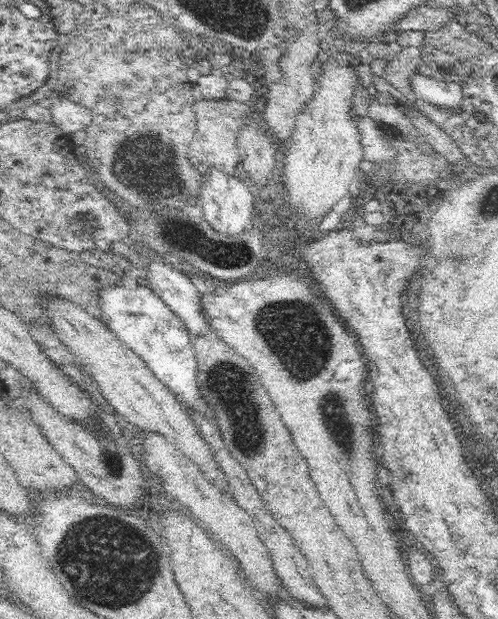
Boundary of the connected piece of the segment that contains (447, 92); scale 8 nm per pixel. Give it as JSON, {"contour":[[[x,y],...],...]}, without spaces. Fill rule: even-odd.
{"contour":[[[417,74],[411,80],[412,99],[418,98],[434,104],[443,111],[459,113],[461,110],[461,100],[463,100],[462,88],[451,81],[437,81],[433,78],[423,77]]]}

